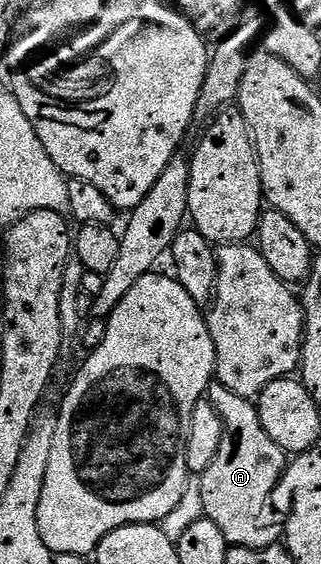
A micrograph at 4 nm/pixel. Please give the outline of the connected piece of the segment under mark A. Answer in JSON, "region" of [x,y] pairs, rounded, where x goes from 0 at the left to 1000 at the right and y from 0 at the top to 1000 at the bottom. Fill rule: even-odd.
{"region":[[[660,679],[645,690],[642,707],[676,727],[676,734],[695,743],[695,775],[688,791],[676,798],[676,812],[651,819],[651,826],[617,846],[626,855],[626,890],[632,892],[632,913],[664,926],[664,933],[688,938],[701,947],[710,966],[735,972],[841,972],[872,956],[875,936],[857,929],[816,929],[819,906],[844,887],[844,878],[860,878],[869,863],[869,849],[900,821],[897,803],[882,801],[857,789],[850,777],[826,770],[826,755],[813,755],[804,722],[782,709],[751,706],[751,699],[726,699],[688,679]]]}

